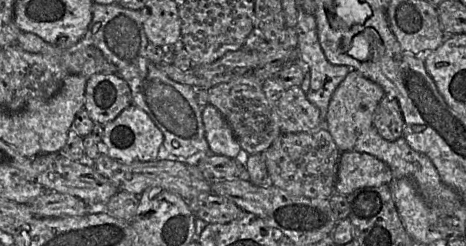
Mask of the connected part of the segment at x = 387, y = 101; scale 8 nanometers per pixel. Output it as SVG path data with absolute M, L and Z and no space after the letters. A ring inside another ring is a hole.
M385 95L380 100L373 115L373 126L388 141L403 136L403 114L395 98Z

